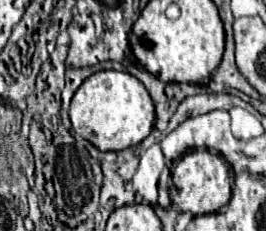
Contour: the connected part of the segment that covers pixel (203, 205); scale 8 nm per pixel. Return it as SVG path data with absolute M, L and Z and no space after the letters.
M194 149L184 153L172 171L172 183L176 187L174 203L184 211L192 215L206 215L216 213L220 207L224 207L230 201L230 171L220 155L212 155L206 149Z

